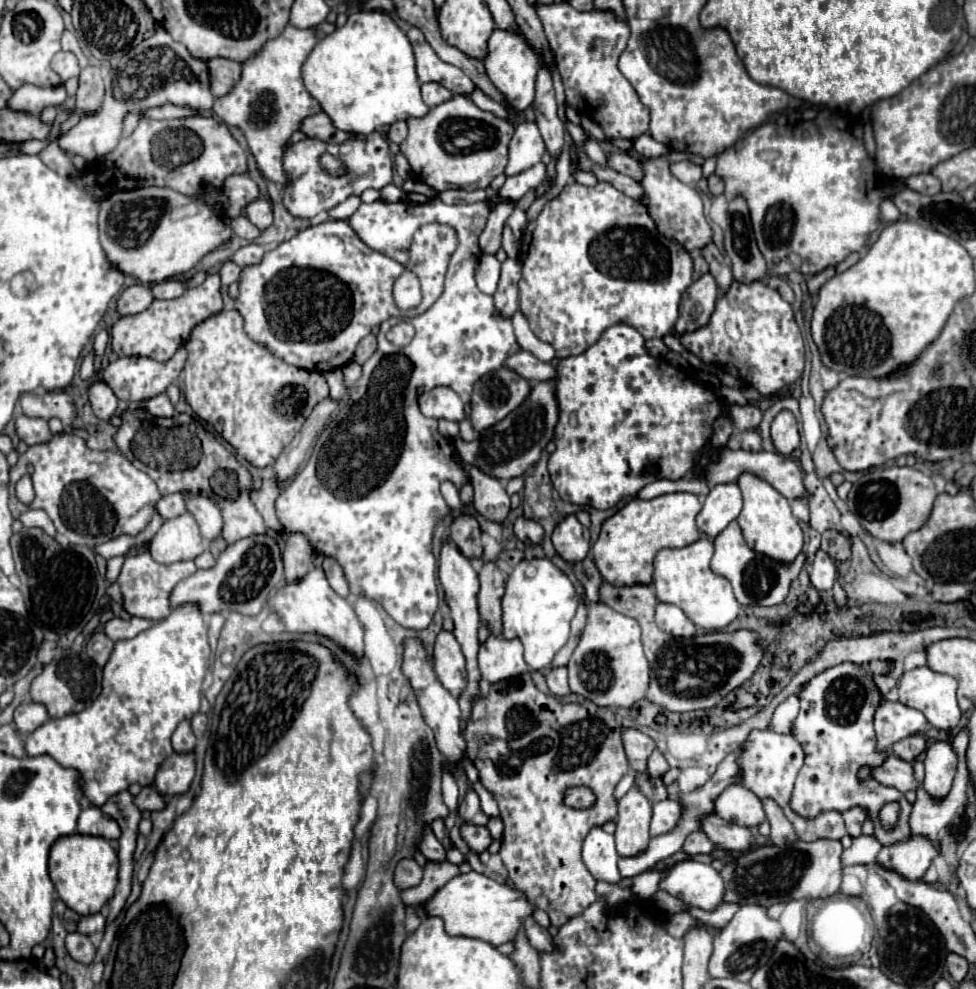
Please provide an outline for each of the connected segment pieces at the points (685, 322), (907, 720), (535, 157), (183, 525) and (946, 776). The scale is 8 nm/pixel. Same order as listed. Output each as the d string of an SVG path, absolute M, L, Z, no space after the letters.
M710 273L694 281L682 293L680 315L678 315L674 331L682 335L686 331L696 331L698 327L704 327L714 311L716 297L718 297L718 285Z
M884 699L876 709L874 727L878 749L890 749L896 741L916 733L924 733L930 725L924 713L910 709L902 703L892 703Z
M520 123L516 125L516 133L510 141L508 147L508 165L504 169L504 173L508 177L522 173L524 169L540 163L540 157L544 153L544 141L540 137L540 131L536 127L536 123Z
M190 513L164 521L164 525L158 529L158 533L148 545L152 559L164 565L194 559L204 549L206 543Z
M936 741L934 745L930 745L926 751L924 767L926 777L922 787L932 799L944 799L950 793L952 779L956 775L956 755L952 751L952 745L944 741Z

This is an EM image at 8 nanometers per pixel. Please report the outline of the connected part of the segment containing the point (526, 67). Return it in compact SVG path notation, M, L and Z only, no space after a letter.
M494 29L492 37L488 39L488 55L484 59L484 67L486 67L486 73L492 81L492 85L496 85L496 89L500 89L500 93L504 93L504 101L508 101L508 105L504 105L504 107L510 115L520 115L524 109L528 109L532 105L538 61L536 61L534 51L526 45L524 37L514 35L510 31Z

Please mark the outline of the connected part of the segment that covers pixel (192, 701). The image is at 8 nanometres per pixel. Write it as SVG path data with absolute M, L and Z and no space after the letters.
M196 603L180 605L172 613L152 625L150 629L138 633L132 639L116 641L114 651L104 665L104 683L100 697L84 711L68 715L62 719L50 719L46 725L38 727L26 739L28 755L50 755L64 767L80 769L84 775L82 791L92 805L102 807L110 795L128 789L130 783L150 785L158 765L170 757L172 745L170 737L176 731L178 723L192 719L200 709L202 679L210 663L210 645L208 645L208 627L204 615Z

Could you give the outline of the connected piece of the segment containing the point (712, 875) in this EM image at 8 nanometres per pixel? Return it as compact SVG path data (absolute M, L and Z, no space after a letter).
M690 857L676 863L662 877L660 889L700 909L714 909L724 897L724 883L718 871Z

